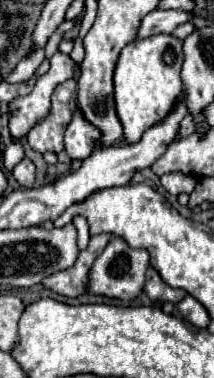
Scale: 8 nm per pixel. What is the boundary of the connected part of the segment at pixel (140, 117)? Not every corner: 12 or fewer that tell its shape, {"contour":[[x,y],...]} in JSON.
{"contour":[[134,40],[114,92],[124,138],[138,142],[176,108],[182,40]]}

